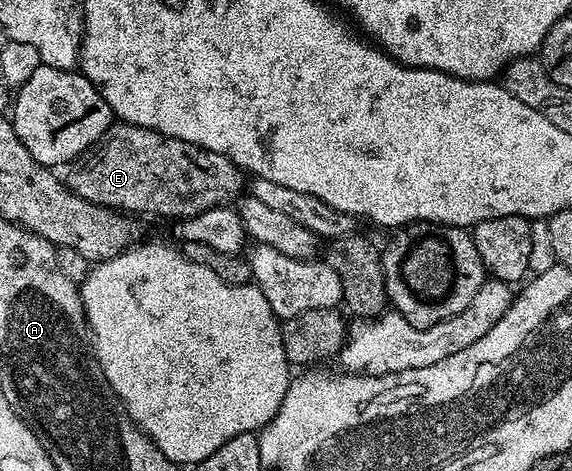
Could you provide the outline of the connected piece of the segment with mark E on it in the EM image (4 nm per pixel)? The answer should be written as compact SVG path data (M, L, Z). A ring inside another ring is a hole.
M128 122L110 126L102 140L70 163L67 172L68 174L65 174L67 187L77 196L93 204L110 206L112 210L120 212L134 212L136 215L160 214L163 218L171 218L170 220L192 218L214 206L234 203L245 190L244 171L232 164L230 158L189 144L185 140L170 138L156 130L134 126Z

